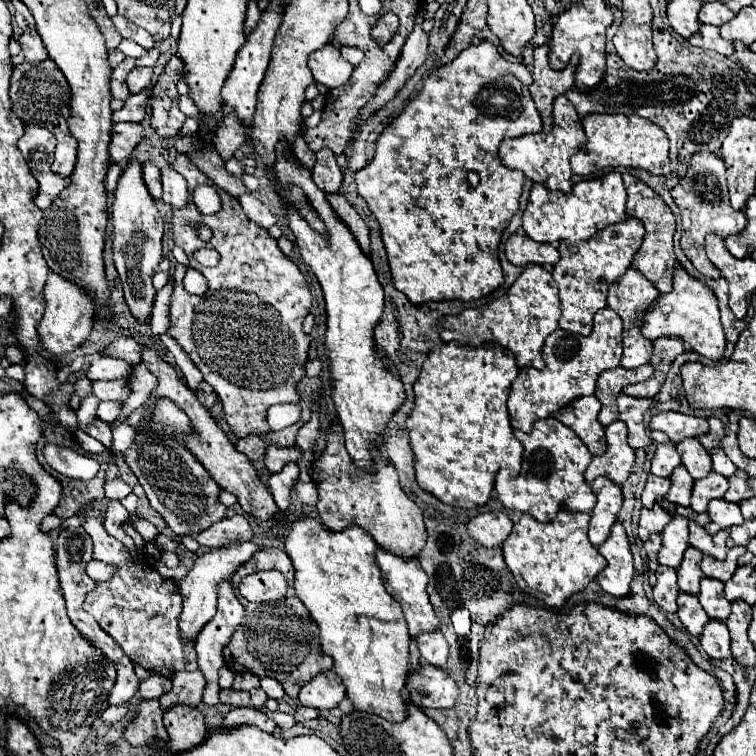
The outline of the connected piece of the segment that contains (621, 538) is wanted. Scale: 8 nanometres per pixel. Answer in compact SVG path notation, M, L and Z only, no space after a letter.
M620 522L612 526L608 540L598 546L598 552L608 562L608 566L598 574L598 584L610 596L626 596L634 576L634 566L626 530Z

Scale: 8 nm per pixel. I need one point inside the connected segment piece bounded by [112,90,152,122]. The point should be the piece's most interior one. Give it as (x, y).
(135, 108)

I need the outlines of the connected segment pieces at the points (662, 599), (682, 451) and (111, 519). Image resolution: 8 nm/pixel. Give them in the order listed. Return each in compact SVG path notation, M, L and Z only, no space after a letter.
M668 566L656 568L656 586L654 586L654 602L664 612L676 612L676 596L678 596L678 584L676 584L676 570Z
M686 438L684 442L678 442L676 450L682 458L682 464L688 468L694 480L704 478L712 470L712 460L708 450L696 438Z
M110 500L108 502L108 510L106 510L106 520L104 520L104 526L106 526L106 532L110 536L114 536L116 540L122 540L124 538L124 530L122 530L122 522L128 520L128 510L120 504L120 500Z

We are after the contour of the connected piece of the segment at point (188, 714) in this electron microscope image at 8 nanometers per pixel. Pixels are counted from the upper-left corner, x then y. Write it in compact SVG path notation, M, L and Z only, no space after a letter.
M176 706L176 710L166 710L164 726L170 734L168 750L174 754L200 746L208 736L204 716L190 706Z

